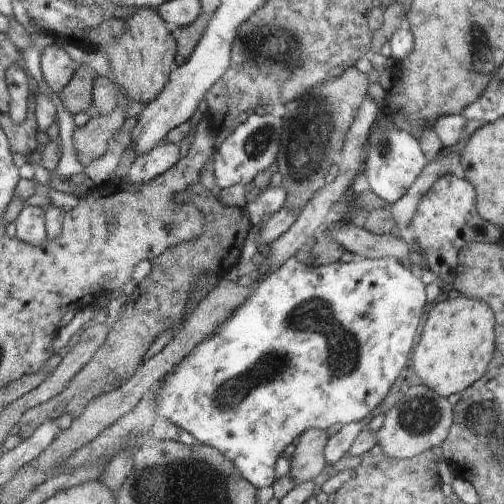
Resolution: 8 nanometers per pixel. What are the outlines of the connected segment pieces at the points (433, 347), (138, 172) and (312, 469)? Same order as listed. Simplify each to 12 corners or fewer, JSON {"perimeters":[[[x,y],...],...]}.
{"perimeters":[[[458,296],[428,312],[414,372],[440,396],[485,376],[494,312]],[[162,142],[140,154],[128,182],[142,184],[182,160],[179,143]],[[320,428],[302,434],[290,458],[296,484],[313,481],[326,466],[328,434]]]}

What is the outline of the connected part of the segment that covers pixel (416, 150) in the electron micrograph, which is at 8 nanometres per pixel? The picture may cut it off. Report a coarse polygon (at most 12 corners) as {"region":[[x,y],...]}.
{"region":[[381,115],[364,146],[370,190],[391,205],[428,164],[420,142]]}

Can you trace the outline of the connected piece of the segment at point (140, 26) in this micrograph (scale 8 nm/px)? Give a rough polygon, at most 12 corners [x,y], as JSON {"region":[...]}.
{"region":[[132,8],[109,46],[122,91],[149,103],[179,67],[158,9]]}

